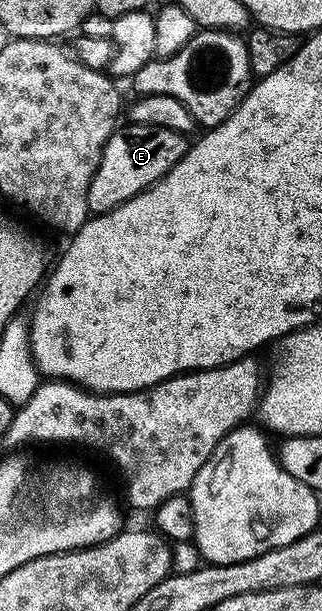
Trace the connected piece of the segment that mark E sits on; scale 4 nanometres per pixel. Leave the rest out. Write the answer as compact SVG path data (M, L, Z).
M129 126L129 129L114 132L112 138L101 155L99 166L95 170L95 178L91 178L91 186L87 190L87 202L90 213L110 212L123 202L135 198L143 190L147 190L155 181L163 177L183 158L189 149L190 141L186 133L175 130L163 130L159 126Z

